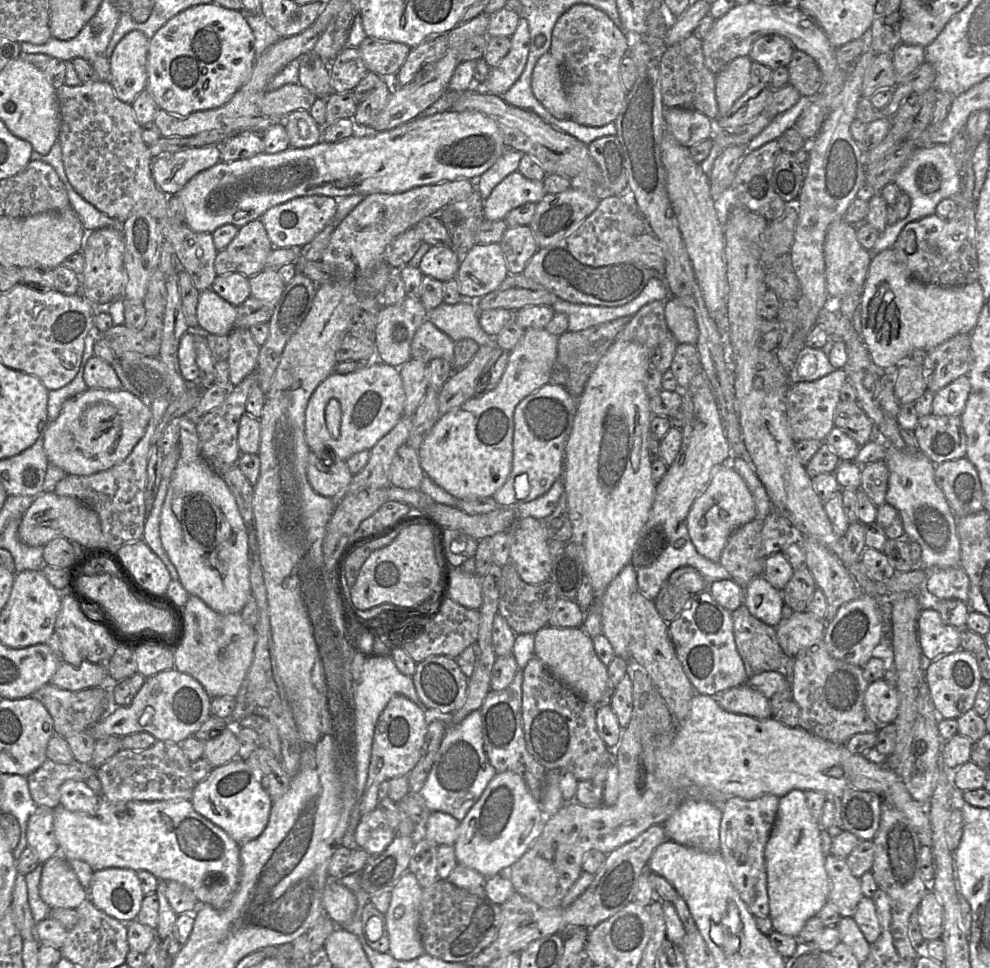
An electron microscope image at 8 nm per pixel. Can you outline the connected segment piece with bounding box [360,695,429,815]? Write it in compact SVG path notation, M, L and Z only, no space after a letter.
M402 695L393 697L377 721L372 745L368 779L360 800L361 815L378 808L378 790L382 782L408 776L417 765L428 730L425 709Z

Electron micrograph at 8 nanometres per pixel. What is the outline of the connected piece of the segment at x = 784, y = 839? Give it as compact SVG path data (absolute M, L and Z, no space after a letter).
M794 789L779 797L776 820L764 849L764 859L767 873L767 891L769 897L769 917L773 929L783 935L798 937L805 923L817 916L828 898L830 883L825 870L826 856L822 851L822 827L815 819L806 802L805 793Z

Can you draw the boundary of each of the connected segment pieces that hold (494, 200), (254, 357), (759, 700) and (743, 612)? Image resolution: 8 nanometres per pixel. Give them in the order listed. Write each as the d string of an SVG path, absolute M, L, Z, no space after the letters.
M518 170L505 177L484 200L484 218L489 221L502 220L514 208L525 203L538 203L546 194L543 180L530 180Z
M234 328L228 335L228 342L229 380L232 386L236 386L255 372L261 347L248 328Z
M746 683L711 697L715 697L720 707L727 712L747 715L758 720L772 717L769 699Z
M745 604L732 611L731 616L737 651L742 658L748 678L767 671L782 671L782 668L785 668L786 659L794 659L788 658L778 644L775 627L769 626L751 615Z

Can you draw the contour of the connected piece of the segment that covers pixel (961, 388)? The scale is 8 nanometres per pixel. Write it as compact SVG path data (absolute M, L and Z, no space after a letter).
M968 375L961 376L934 394L931 414L961 416L970 392Z

